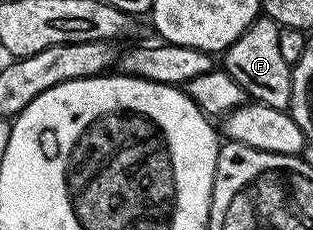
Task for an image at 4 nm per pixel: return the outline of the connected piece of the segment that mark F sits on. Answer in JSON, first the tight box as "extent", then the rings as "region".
{"extent":[223,16,293,111],"region":[[[264,16],[257,17],[245,29],[243,36],[239,36],[239,40],[235,40],[223,52],[223,58],[225,58],[223,68],[254,103],[288,111],[291,104],[293,72],[291,63],[283,60],[281,49],[279,49],[281,31],[282,27],[278,26],[275,20]]]}

